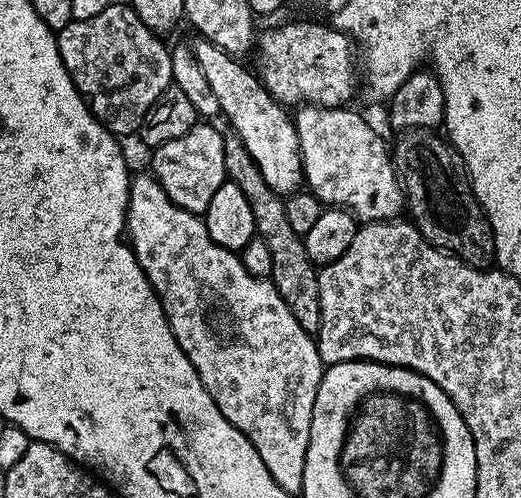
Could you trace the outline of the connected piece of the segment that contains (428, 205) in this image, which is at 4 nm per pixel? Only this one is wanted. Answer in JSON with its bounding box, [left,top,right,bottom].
[392,128,495,268]

